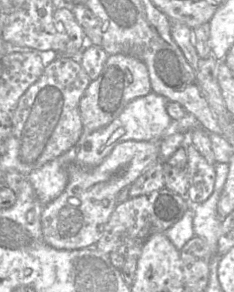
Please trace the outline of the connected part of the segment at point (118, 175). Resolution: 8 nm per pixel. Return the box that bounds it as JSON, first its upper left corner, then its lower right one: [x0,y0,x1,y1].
[41,140,159,250]

